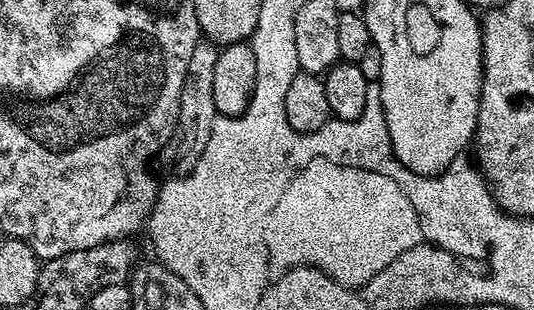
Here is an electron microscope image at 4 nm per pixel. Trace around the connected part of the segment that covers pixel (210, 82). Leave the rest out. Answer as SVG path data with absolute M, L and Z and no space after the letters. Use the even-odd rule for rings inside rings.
M202 41L195 45L195 53L191 53L191 61L187 64L187 77L183 81L183 93L179 93L177 127L163 148L163 159L165 155L165 167L169 173L188 175L189 170L199 161L203 149L207 149L211 125L215 125L218 117L214 92L217 52L218 48L214 44Z

